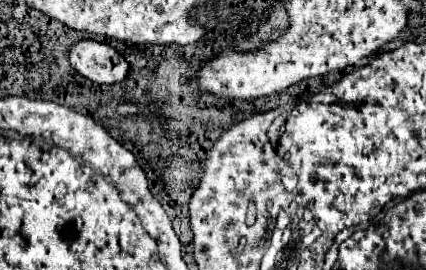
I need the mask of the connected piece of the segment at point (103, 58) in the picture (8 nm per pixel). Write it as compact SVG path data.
M82 39L74 43L74 47L70 47L68 51L68 63L94 83L110 85L122 81L128 73L126 59L108 43L94 39Z

